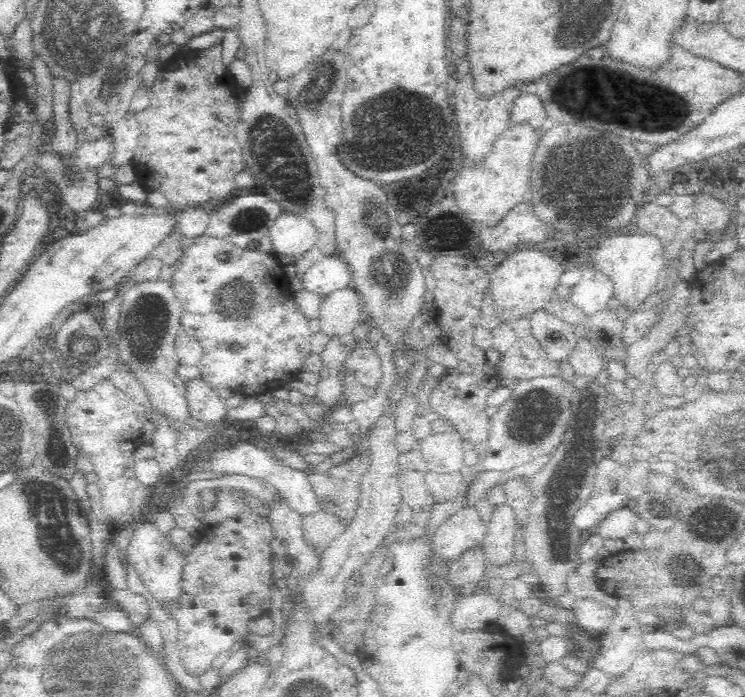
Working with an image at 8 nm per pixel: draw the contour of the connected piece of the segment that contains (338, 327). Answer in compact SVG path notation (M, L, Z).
M336 290L320 304L320 320L317 330L328 340L344 338L354 334L354 328L365 321L360 302L354 290Z

